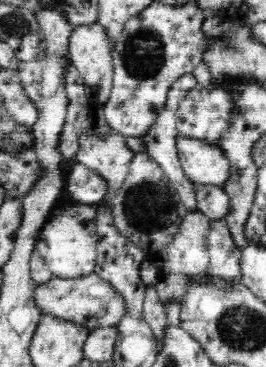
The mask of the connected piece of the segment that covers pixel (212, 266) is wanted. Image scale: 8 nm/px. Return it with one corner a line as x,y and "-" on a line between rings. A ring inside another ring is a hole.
217,218
211,222
209,232
210,253
209,270
228,281
241,277
241,258
243,248
234,241
232,231
225,218

